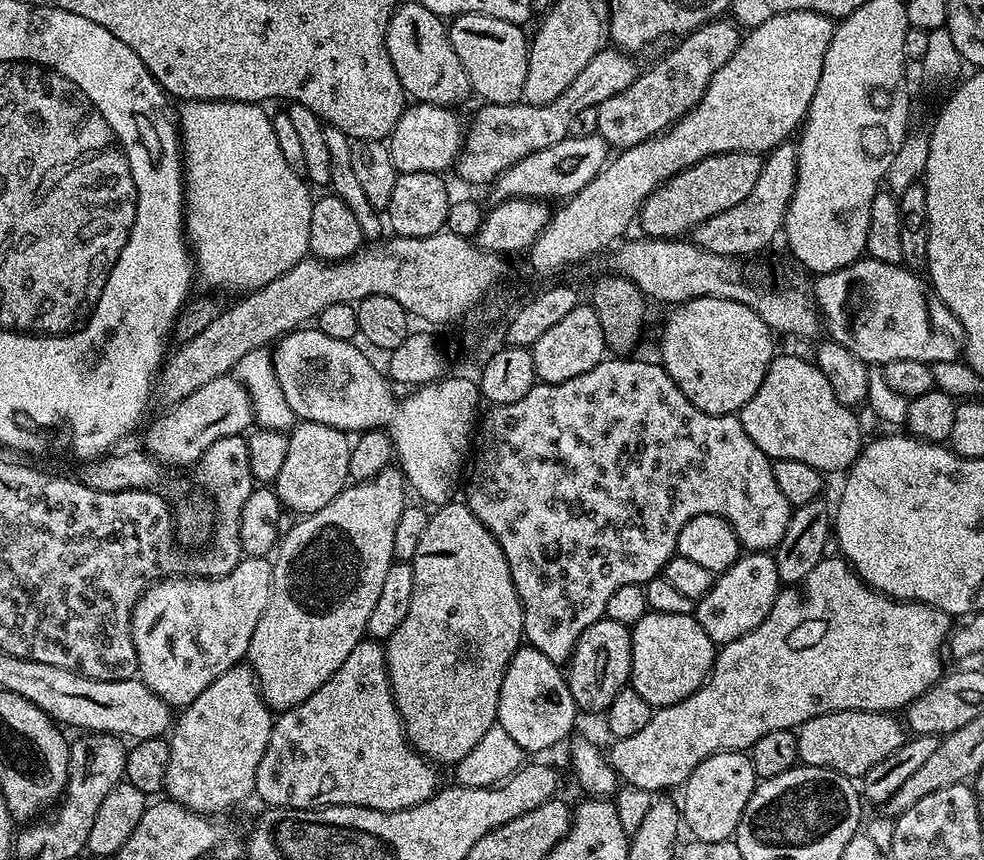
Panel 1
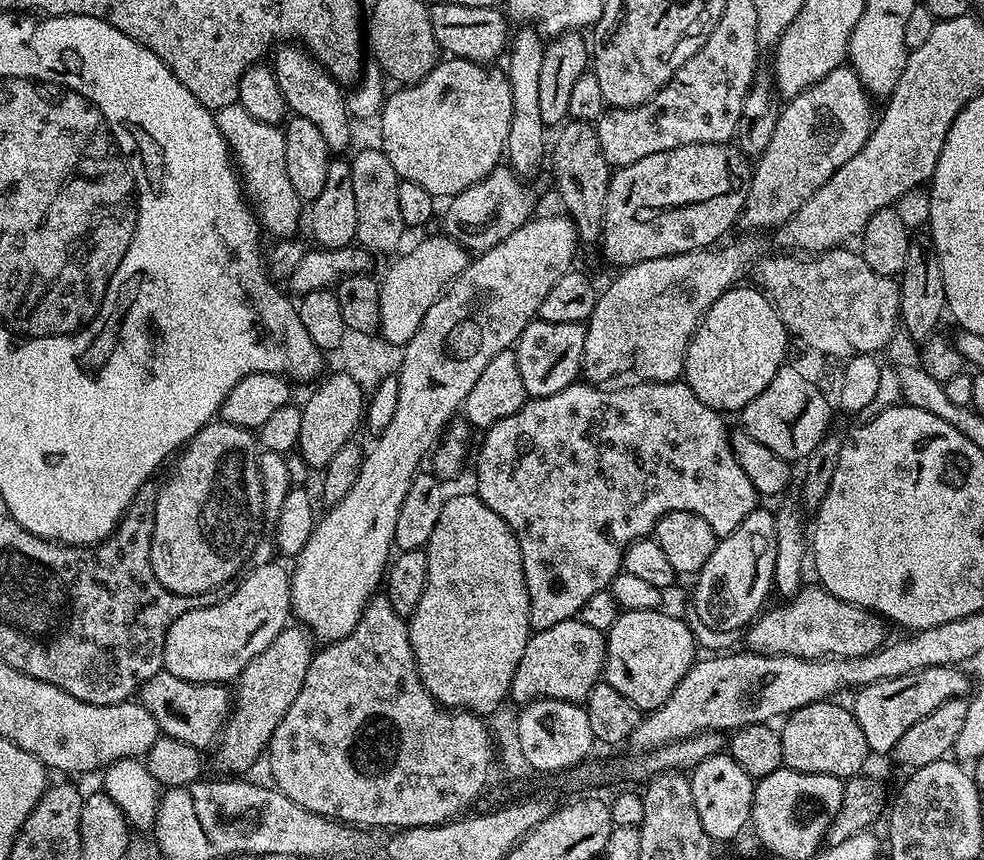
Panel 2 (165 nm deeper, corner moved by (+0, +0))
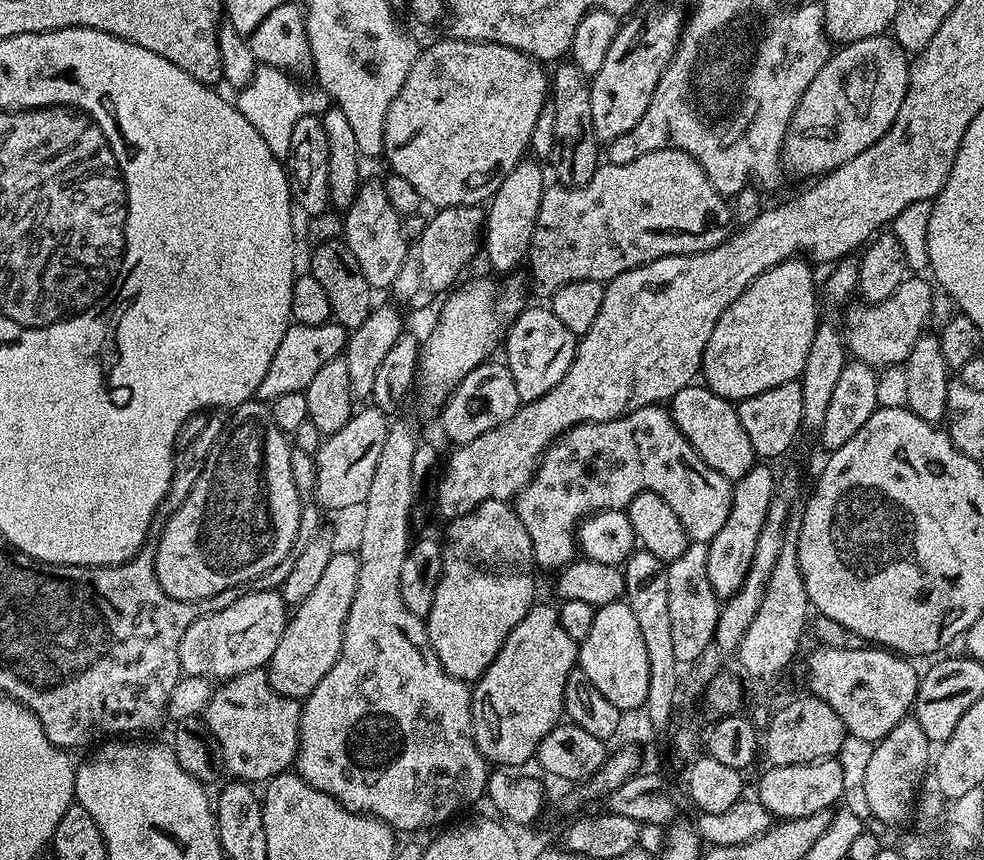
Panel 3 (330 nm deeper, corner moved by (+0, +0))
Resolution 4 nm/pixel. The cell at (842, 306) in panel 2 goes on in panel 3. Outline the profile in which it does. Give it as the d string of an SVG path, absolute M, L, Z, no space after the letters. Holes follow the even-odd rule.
M920 274L909 275L900 283L898 290L890 294L890 298L877 304L859 302L851 305L853 308L842 316L844 346L849 357L870 364L877 370L883 370L887 364L903 365L910 350L914 350L914 342L925 335L927 328L924 327L932 316L933 285L927 279L924 281L924 278Z

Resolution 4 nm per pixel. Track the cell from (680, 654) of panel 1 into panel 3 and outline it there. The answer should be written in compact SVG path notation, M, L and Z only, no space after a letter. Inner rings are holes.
M617 602L597 608L594 614L594 626L590 630L590 635L585 640L579 641L578 644L578 666L586 674L586 678L590 678L590 682L594 682L594 686L598 686L598 690L602 690L602 694L606 694L606 698L610 698L610 702L614 702L614 706L620 708L621 713L644 708L646 690L650 690L650 658L646 654L646 642L642 642L642 630L638 630L638 621L634 619L634 610L630 610L628 604Z

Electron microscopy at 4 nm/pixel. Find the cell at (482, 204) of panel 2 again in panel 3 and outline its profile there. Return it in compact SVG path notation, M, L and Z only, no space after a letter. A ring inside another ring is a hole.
M463 204L457 208L442 208L428 221L426 230L417 240L408 245L408 253L402 262L402 270L398 270L398 278L394 278L390 295L401 309L428 308L432 299L441 292L449 291L452 279L459 274L472 259L482 244L485 209L480 206Z

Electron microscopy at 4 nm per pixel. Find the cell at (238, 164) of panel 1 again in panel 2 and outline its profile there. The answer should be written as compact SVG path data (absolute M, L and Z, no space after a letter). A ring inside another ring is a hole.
M239 102L219 109L220 132L226 138L229 153L234 157L235 167L242 181L243 191L250 201L261 229L273 232L273 237L295 237L296 223L300 220L302 202L294 194L290 174L286 174L286 146L284 133L277 125L258 122L242 110Z

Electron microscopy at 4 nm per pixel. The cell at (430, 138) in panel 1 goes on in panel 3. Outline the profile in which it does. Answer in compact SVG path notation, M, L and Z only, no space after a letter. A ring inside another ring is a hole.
M443 39L437 44L430 45L425 52L424 49L417 51L414 66L410 66L410 74L406 74L406 82L402 82L402 90L398 90L398 98L394 98L394 102L390 102L390 110L386 110L383 154L383 159L388 160L389 166L392 167L389 169L395 175L406 178L406 182L410 182L410 186L414 186L414 190L418 190L421 201L425 205L433 204L433 209L436 210L457 208L463 204L480 206L491 200L492 195L498 190L498 186L502 186L502 178L506 178L506 174L510 174L510 170L514 170L514 166L518 166L518 162L525 159L532 142L534 126L550 96L550 80L546 72L540 69L543 68L541 61L533 60L531 56L514 50L510 46L485 44L482 40Z

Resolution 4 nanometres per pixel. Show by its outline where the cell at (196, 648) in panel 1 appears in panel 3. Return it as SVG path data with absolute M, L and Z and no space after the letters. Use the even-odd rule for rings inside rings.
M276 590L245 591L238 602L226 606L217 612L207 612L205 616L199 616L182 634L182 646L178 648L180 670L186 676L206 676L216 682L223 682L237 676L246 674L246 670L264 668L270 657L274 654L274 646L278 646L278 638L282 638L284 627L290 619L289 605L285 604L284 597Z

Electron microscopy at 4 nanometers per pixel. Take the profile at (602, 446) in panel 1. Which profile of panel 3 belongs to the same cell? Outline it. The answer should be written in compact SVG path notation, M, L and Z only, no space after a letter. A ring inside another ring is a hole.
M651 404L606 422L579 424L552 441L536 467L532 481L514 497L514 507L522 526L526 526L526 534L530 534L532 558L537 569L544 571L545 568L552 574L577 559L576 530L585 516L611 508L627 509L628 503L639 492L653 492L662 497L666 506L678 514L678 522L682 522L689 541L707 544L714 534L718 534L718 530L722 530L730 515L732 485L733 481L702 462L698 450L690 446L672 419L671 411L659 404Z

